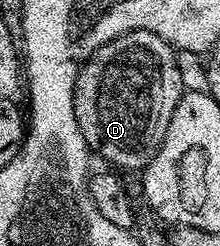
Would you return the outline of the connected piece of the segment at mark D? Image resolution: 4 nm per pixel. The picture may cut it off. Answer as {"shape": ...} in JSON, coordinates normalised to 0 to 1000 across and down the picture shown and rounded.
{"shape":[[[605,118],[414,224],[355,289],[336,447],[364,533],[432,626],[555,695],[641,695],[709,630],[836,350],[795,203],[727,142]]]}

